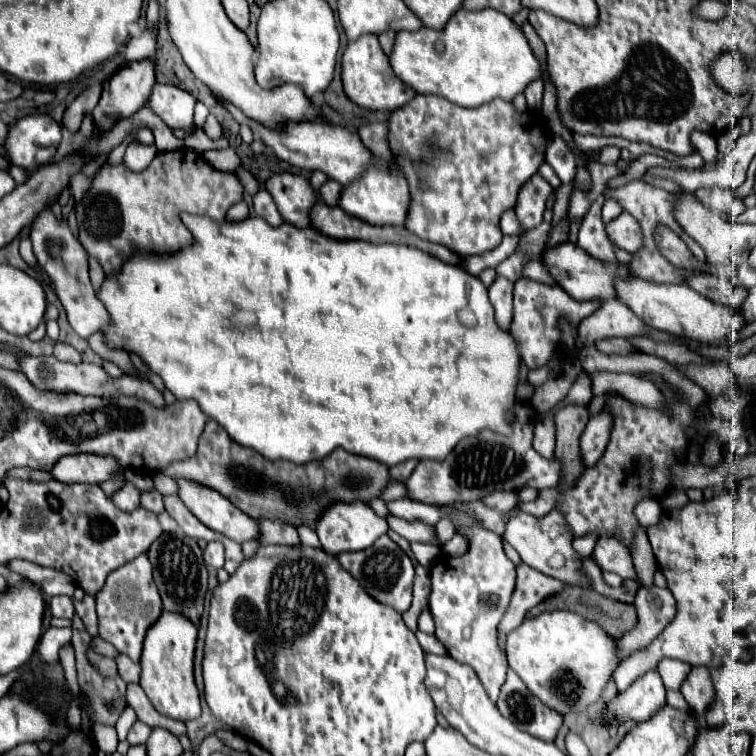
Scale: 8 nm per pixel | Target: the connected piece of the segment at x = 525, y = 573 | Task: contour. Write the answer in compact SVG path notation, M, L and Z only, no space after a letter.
M520 564L518 566L518 580L516 580L516 590L512 594L512 602L498 626L498 646L504 650L506 648L506 636L508 632L516 630L522 620L524 614L534 608L536 604L540 604L542 600L546 600L552 594L558 594L558 590L564 590L568 584L558 582L556 578L550 578L538 570L534 570L532 566Z

